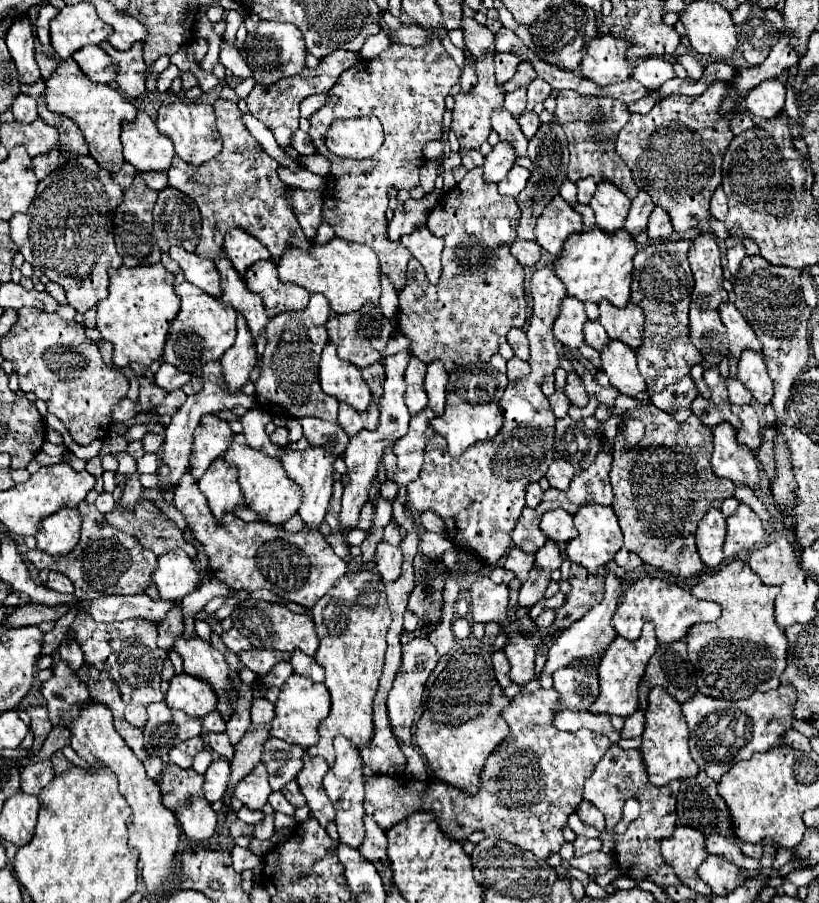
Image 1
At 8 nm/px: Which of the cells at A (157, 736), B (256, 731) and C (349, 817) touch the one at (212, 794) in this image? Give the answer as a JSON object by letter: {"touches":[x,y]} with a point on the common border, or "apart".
{"A":"apart","B":{"touches":[230,774]},"C":"apart"}

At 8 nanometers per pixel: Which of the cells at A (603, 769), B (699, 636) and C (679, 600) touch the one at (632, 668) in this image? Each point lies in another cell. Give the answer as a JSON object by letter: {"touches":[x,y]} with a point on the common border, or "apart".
{"A":"apart","B":"apart","C":{"touches":[640,633]}}

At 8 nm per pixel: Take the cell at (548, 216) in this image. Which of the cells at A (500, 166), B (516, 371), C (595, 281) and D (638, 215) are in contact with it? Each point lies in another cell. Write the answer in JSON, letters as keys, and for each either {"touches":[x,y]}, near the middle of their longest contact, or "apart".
{"A":"apart","B":"apart","C":{"touches":[567,238]},"D":"apart"}

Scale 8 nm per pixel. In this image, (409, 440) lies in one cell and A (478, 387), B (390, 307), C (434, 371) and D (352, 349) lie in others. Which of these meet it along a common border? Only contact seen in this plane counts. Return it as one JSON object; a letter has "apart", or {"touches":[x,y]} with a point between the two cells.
{"A":{"touches":[431,425]},"B":"apart","C":{"touches":[431,410]},"D":"apart"}

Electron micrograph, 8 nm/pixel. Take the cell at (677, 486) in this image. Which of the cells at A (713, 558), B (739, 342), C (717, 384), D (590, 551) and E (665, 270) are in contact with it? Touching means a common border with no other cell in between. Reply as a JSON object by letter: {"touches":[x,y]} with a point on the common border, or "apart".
{"A":{"touches":[694,534]},"B":"apart","C":{"touches":[701,421]},"D":{"touches":[618,523]},"E":{"touches":[670,414]}}

